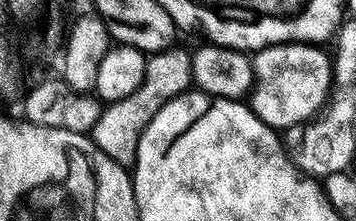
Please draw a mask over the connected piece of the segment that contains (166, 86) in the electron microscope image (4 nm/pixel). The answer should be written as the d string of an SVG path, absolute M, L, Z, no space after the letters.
M181 47L152 54L145 63L142 85L133 94L106 104L102 108L101 115L91 130L93 142L99 147L99 151L103 151L103 155L115 159L115 163L120 165L126 167L136 165L137 148L143 131L149 126L151 119L159 115L165 104L190 88L192 79L193 63L190 54L184 53Z

